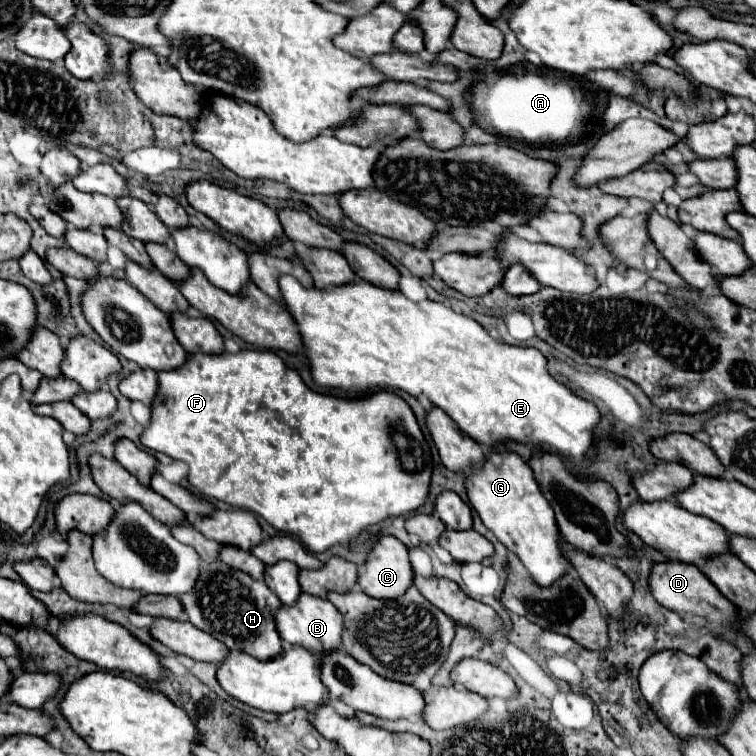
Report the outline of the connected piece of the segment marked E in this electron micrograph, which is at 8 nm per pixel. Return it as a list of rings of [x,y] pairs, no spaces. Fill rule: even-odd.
[[[282,275],[278,277],[278,285],[282,303],[298,325],[314,383],[346,395],[376,393],[388,387],[398,387],[414,397],[422,393],[432,405],[444,409],[464,433],[486,447],[494,447],[504,439],[550,445],[558,453],[568,455],[576,465],[582,463],[584,453],[590,449],[594,441],[592,431],[600,421],[598,409],[594,403],[576,397],[566,385],[556,381],[546,371],[546,359],[538,349],[498,343],[478,321],[454,313],[444,303],[430,299],[414,303],[398,289],[382,289],[364,279],[346,283],[346,287],[322,291],[318,287],[306,289],[298,279]]]

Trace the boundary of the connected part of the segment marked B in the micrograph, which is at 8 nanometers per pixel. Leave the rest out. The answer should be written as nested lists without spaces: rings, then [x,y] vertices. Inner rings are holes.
[[[302,593],[302,599],[298,599],[298,603],[294,603],[294,607],[280,605],[274,621],[276,621],[276,631],[280,633],[282,641],[286,641],[286,643],[300,645],[300,647],[306,647],[306,649],[318,651],[318,653],[342,649],[342,639],[340,639],[342,615],[328,599]]]

